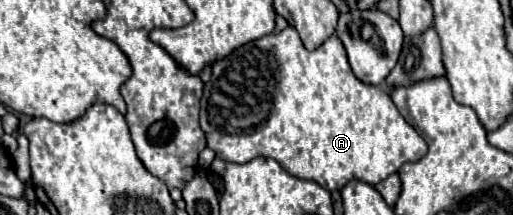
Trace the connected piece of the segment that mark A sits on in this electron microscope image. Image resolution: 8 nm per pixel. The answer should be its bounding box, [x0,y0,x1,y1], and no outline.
[201,27,427,191]

